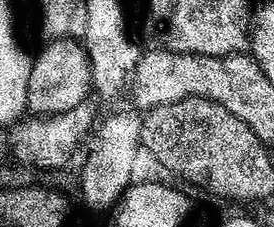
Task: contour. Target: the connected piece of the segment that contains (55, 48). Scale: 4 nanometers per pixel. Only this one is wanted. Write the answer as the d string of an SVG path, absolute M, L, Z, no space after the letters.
M55 38L31 64L27 74L26 104L36 115L51 116L74 109L87 100L92 91L90 60L81 42L73 38Z

